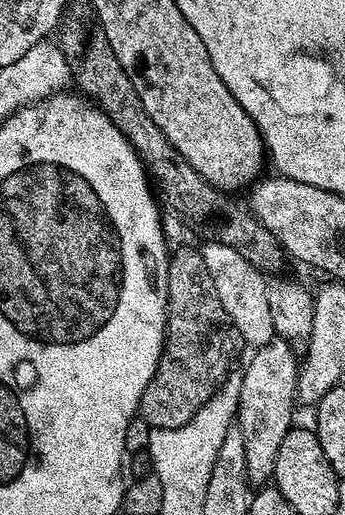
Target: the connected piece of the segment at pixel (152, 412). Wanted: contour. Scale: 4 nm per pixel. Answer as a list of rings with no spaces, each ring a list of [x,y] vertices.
[[[179,246],[175,250],[174,247],[167,260],[167,327],[163,329],[163,350],[139,401],[138,417],[144,418],[152,430],[181,428],[181,424],[189,424],[189,420],[193,420],[197,411],[223,385],[232,369],[231,361],[238,346],[241,346],[239,333],[221,304],[221,296],[217,296],[217,284],[213,284],[213,276],[209,276],[209,268],[205,268],[202,249]]]

